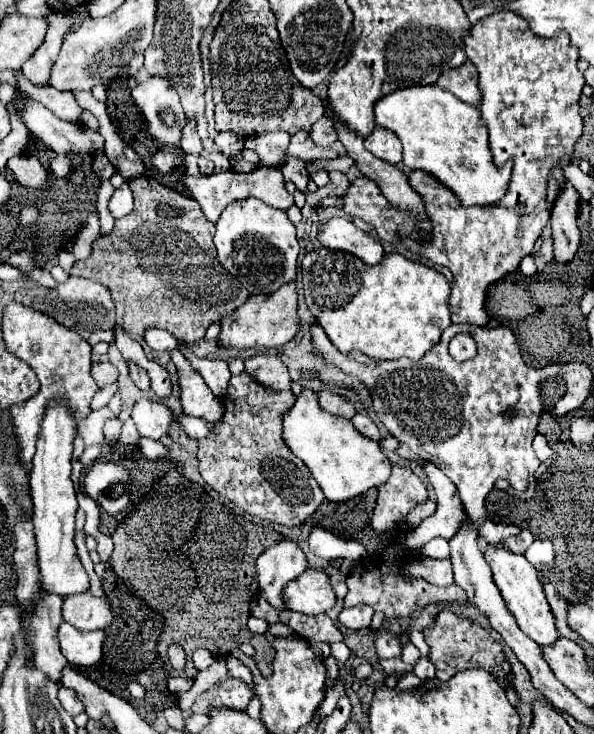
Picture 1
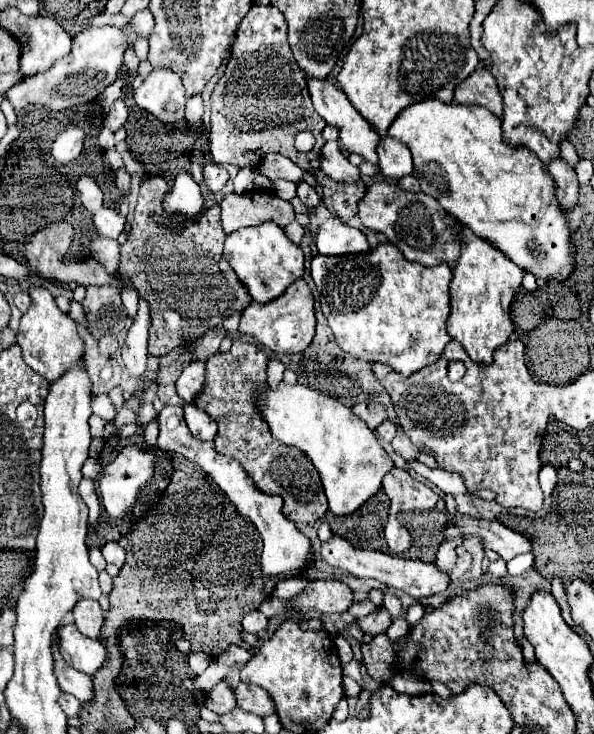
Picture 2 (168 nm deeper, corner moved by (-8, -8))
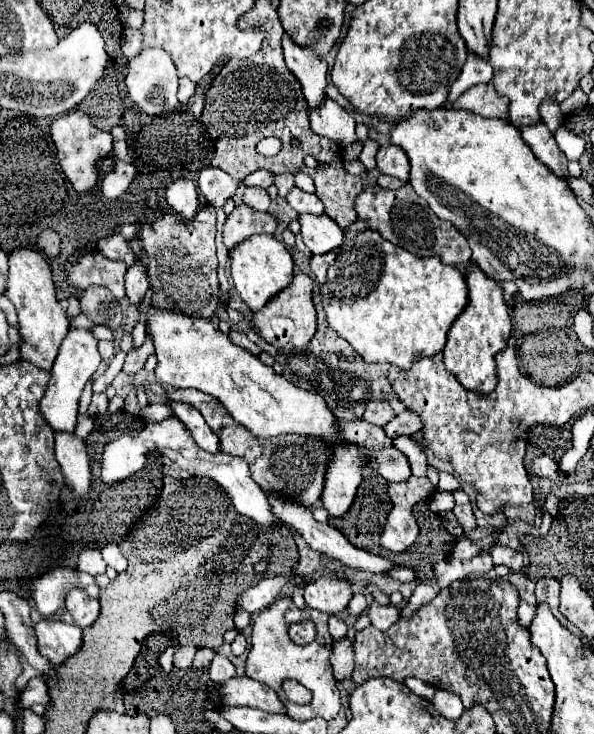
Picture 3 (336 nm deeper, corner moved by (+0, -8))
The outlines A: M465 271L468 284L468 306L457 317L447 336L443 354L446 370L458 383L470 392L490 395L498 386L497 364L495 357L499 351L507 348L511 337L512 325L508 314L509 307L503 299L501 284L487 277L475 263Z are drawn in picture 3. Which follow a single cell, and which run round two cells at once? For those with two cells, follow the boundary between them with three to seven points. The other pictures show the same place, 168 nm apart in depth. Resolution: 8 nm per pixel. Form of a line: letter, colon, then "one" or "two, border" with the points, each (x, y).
A: one

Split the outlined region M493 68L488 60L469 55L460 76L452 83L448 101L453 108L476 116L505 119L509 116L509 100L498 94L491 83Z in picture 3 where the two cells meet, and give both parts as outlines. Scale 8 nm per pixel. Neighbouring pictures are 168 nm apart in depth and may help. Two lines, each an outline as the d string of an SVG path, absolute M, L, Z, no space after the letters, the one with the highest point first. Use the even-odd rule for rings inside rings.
M469 55L460 76L452 83L447 95L448 101L456 102L462 93L476 84L491 83L492 77L493 68L488 60L480 60L480 57Z
M492 83L470 87L456 99L453 108L487 118L505 119L509 116L508 97L498 94Z

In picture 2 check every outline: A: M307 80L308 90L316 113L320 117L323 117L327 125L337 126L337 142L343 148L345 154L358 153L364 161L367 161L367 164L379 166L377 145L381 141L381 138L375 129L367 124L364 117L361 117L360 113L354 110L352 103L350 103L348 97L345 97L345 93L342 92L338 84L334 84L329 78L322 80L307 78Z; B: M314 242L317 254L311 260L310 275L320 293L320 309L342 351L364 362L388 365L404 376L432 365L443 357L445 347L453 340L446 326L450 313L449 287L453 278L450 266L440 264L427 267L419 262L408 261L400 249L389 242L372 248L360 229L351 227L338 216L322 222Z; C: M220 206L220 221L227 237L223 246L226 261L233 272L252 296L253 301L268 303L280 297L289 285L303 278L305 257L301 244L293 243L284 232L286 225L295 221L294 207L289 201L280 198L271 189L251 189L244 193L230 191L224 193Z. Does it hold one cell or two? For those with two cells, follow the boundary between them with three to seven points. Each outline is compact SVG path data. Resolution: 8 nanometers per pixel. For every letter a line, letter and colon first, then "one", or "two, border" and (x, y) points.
A: one
B: two, border (373, 248), (362, 253), (317, 254)
C: two, border (283, 227), (274, 220), (266, 220), (241, 227), (227, 234)

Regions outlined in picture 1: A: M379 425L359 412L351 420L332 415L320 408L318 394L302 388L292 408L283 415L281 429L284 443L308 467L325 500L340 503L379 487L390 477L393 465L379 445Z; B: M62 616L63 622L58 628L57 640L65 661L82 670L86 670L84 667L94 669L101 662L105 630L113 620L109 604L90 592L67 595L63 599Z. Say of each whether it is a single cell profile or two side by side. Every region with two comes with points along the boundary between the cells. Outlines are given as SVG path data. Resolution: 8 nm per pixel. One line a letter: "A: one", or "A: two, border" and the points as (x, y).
A: two, border (351, 420), (350, 422), (360, 432), (378, 442)
B: two, border (63, 621), (69, 622), (79, 630), (104, 630)

